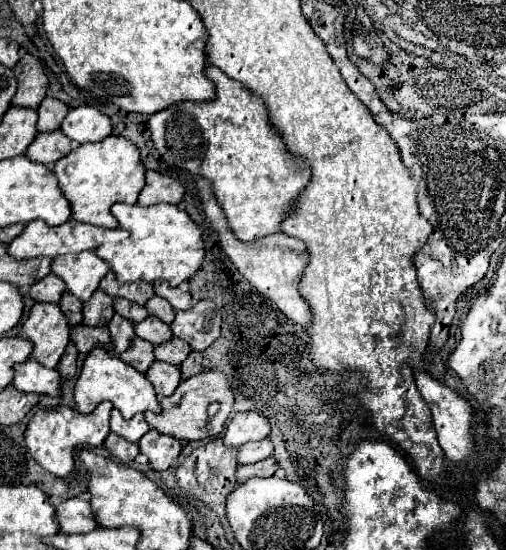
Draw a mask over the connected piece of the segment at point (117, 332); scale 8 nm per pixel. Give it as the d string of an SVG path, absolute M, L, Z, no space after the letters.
M115 314L113 320L109 322L109 332L111 332L111 338L113 338L115 354L125 352L131 346L131 340L135 338L133 322L129 322L127 318L121 318L119 314Z

